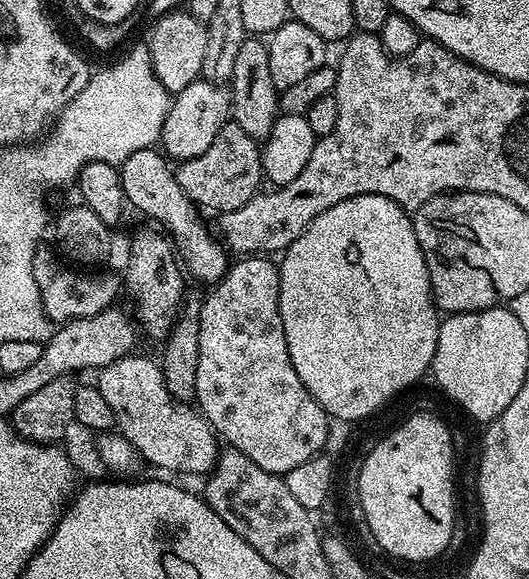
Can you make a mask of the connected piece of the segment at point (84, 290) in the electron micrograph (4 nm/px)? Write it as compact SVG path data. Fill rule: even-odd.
M40 246L34 253L33 277L41 293L42 305L46 315L56 324L63 324L71 319L84 319L103 312L112 306L119 291L123 289L123 279L115 273L79 273L67 264L53 249Z

